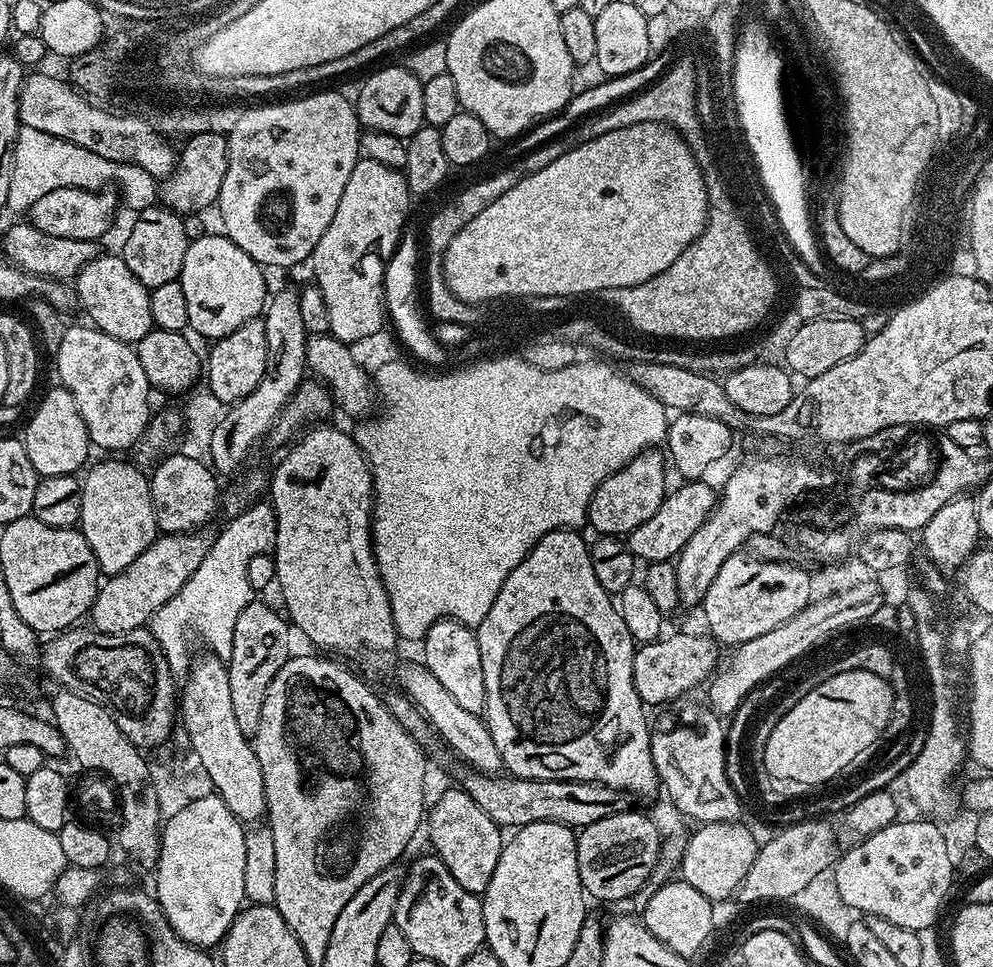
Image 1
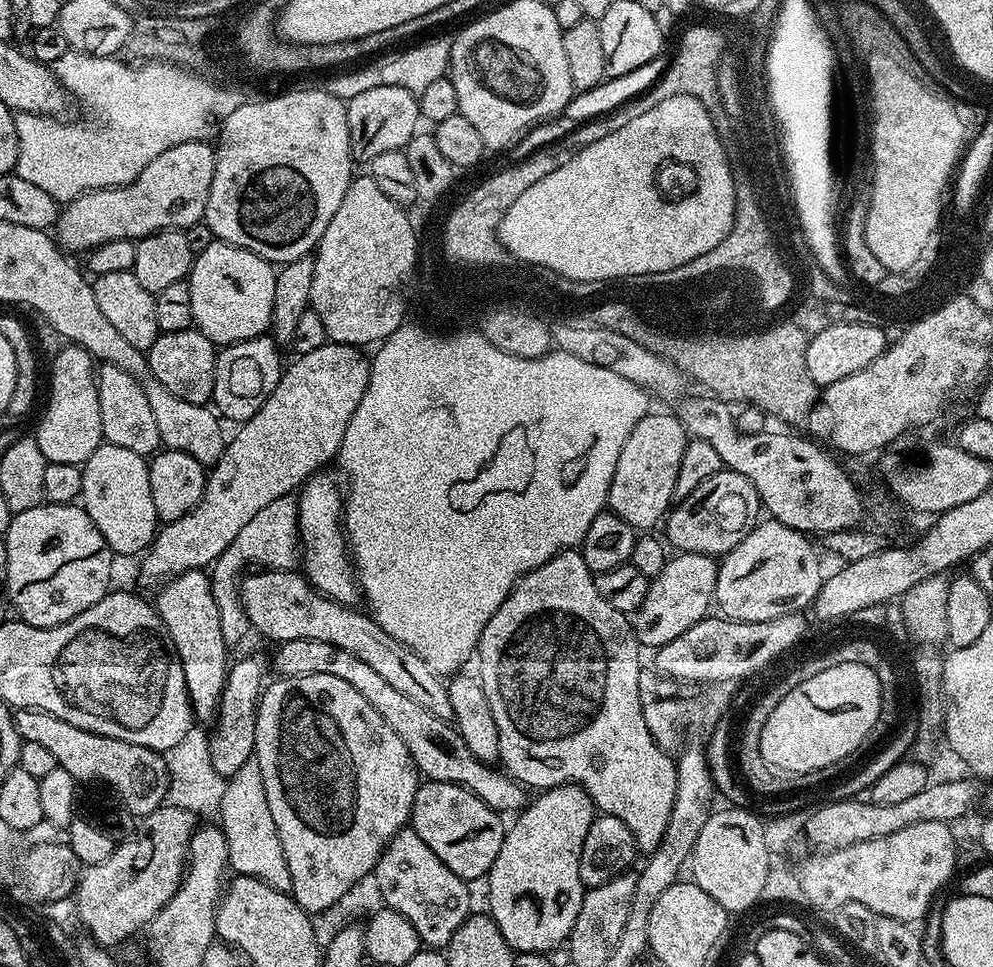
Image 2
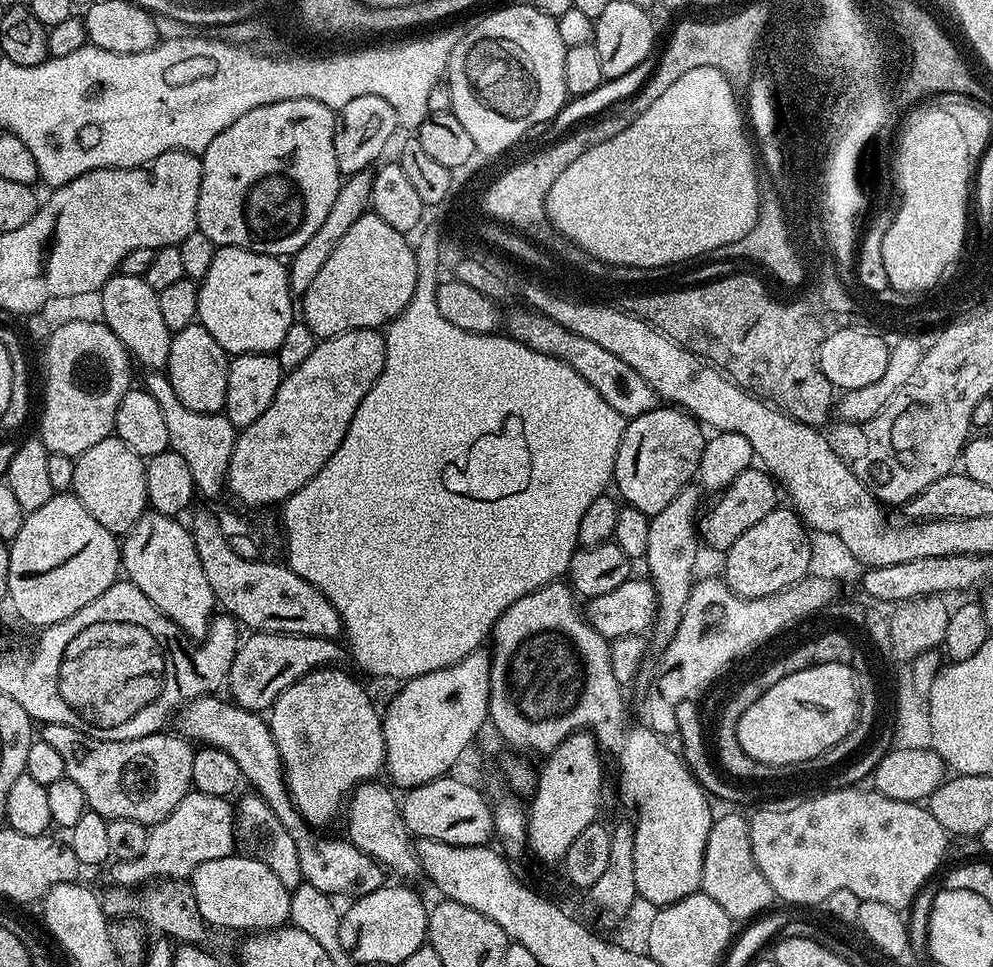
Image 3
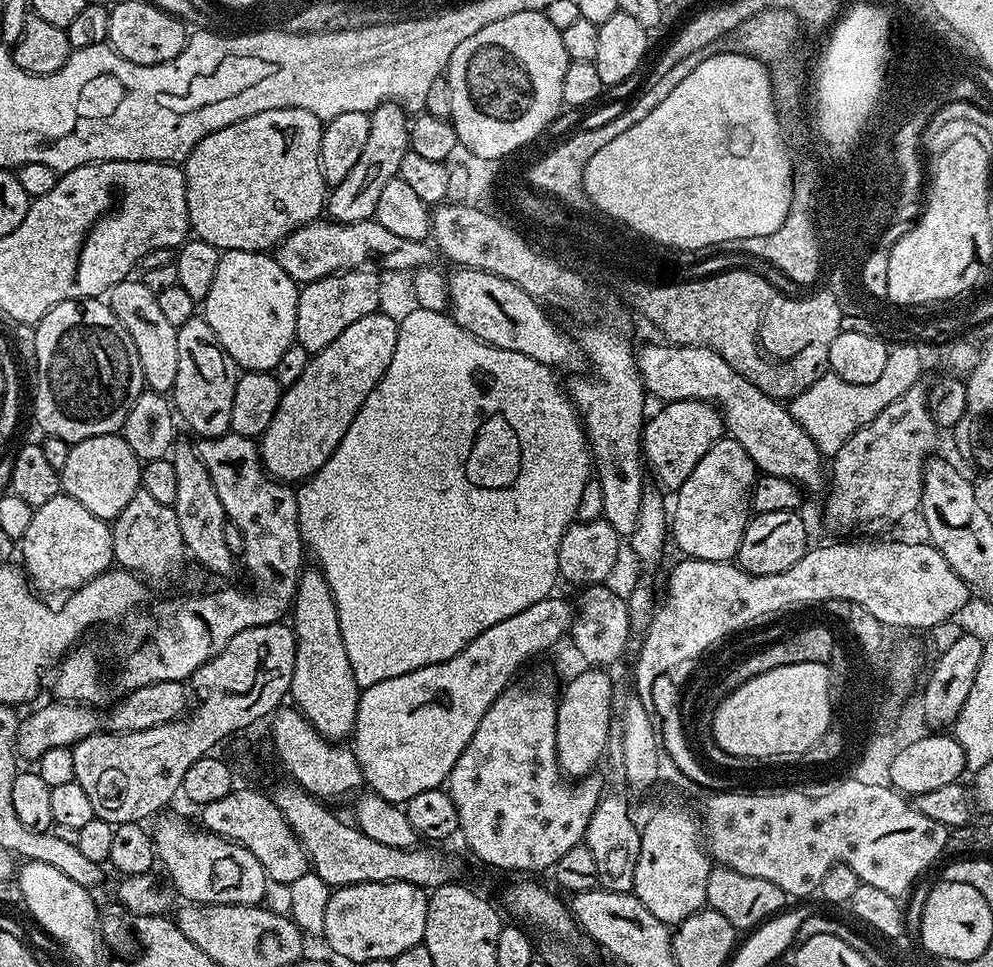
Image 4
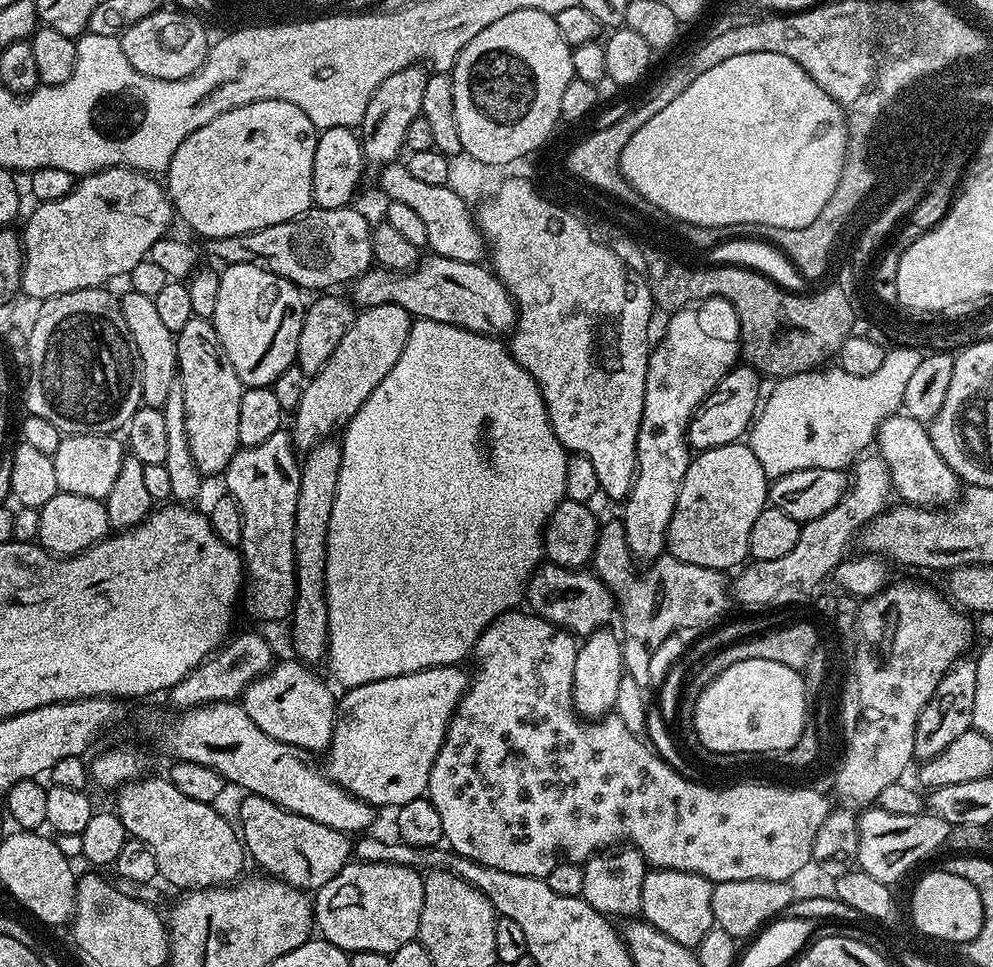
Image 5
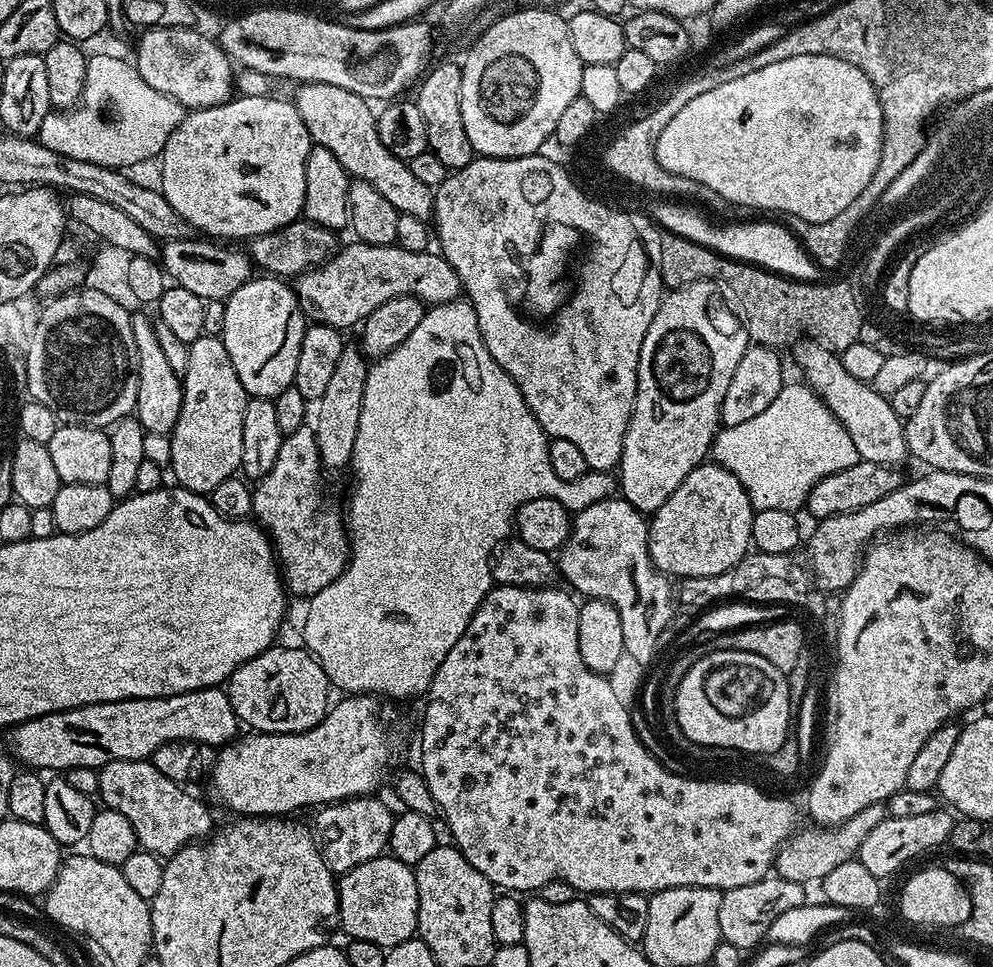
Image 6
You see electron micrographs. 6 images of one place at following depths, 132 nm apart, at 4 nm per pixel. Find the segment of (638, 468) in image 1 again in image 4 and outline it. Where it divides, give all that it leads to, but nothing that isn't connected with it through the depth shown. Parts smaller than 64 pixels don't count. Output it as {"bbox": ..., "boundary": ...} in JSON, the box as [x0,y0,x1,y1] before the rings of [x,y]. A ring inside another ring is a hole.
{"bbox":[642,400,725,490],"boundary":[[[669,400],[653,416],[651,413],[647,417],[642,437],[642,456],[650,472],[652,467],[657,482],[661,484],[657,485],[664,490],[675,490],[682,486],[682,482],[686,482],[686,478],[690,478],[690,470],[702,462],[702,454],[717,444],[725,432],[724,417],[716,405],[708,404],[705,400]]]}

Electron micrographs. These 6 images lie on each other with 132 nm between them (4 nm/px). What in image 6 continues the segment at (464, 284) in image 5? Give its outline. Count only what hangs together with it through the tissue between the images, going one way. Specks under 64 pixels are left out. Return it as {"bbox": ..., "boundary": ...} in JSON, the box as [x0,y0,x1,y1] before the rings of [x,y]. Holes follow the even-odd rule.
{"bbox":[294,243,461,330],"boundary":[[[351,243],[333,252],[325,264],[295,277],[294,291],[300,308],[313,324],[349,330],[374,314],[382,302],[390,302],[390,298],[416,296],[425,305],[435,306],[449,304],[461,295],[458,274],[439,251],[415,252],[397,243],[386,246]]]}

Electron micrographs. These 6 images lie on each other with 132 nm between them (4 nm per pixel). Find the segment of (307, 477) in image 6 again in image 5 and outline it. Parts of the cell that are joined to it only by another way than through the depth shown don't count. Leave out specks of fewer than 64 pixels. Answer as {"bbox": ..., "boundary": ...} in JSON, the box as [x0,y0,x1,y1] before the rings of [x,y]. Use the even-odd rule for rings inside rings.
{"bbox":[222,430,301,621],"boundary":[[[281,430],[270,434],[266,442],[258,446],[240,448],[230,458],[222,481],[227,495],[238,502],[238,510],[242,510],[242,538],[238,551],[244,561],[245,582],[242,589],[242,608],[260,620],[287,621],[292,614],[296,601],[296,571],[294,570],[294,510],[298,506],[299,478],[301,461],[296,458],[298,449],[292,443],[292,433]]]}

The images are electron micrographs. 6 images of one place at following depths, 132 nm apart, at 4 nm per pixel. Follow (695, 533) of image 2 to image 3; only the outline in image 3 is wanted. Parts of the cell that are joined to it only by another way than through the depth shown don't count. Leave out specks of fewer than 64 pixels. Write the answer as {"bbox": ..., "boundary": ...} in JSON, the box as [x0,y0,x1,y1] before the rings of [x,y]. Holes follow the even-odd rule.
{"bbox":[698,466,778,550],"boundary":[[[753,466],[742,470],[732,481],[726,485],[715,497],[716,500],[698,520],[698,535],[705,545],[712,548],[727,550],[750,526],[762,522],[766,514],[770,514],[773,508],[777,507],[776,488],[778,484],[775,479],[763,467]]]}

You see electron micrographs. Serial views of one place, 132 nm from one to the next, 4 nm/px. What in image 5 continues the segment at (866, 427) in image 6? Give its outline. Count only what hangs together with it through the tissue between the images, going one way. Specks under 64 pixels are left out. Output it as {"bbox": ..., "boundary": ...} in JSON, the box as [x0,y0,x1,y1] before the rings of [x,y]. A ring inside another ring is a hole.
{"bbox":[875,414,962,508],"boundary":[[[905,414],[888,416],[876,431],[875,451],[886,462],[888,472],[892,475],[892,487],[895,495],[905,504],[915,504],[917,508],[934,508],[947,506],[959,497],[962,482],[942,462],[942,454],[934,450],[926,424],[916,421]]]}

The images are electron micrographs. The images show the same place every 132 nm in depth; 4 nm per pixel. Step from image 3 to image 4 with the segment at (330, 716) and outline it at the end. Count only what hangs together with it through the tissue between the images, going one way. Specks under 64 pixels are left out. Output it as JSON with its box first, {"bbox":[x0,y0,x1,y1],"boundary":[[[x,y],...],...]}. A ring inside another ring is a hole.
{"bbox":[290,566,362,741],"boundary":[[[308,566],[301,571],[296,599],[290,609],[290,620],[296,634],[291,703],[323,734],[325,740],[347,741],[356,726],[362,689],[354,678],[354,670],[350,670],[346,642],[342,642],[342,630],[338,626],[334,594],[319,567]]]}

